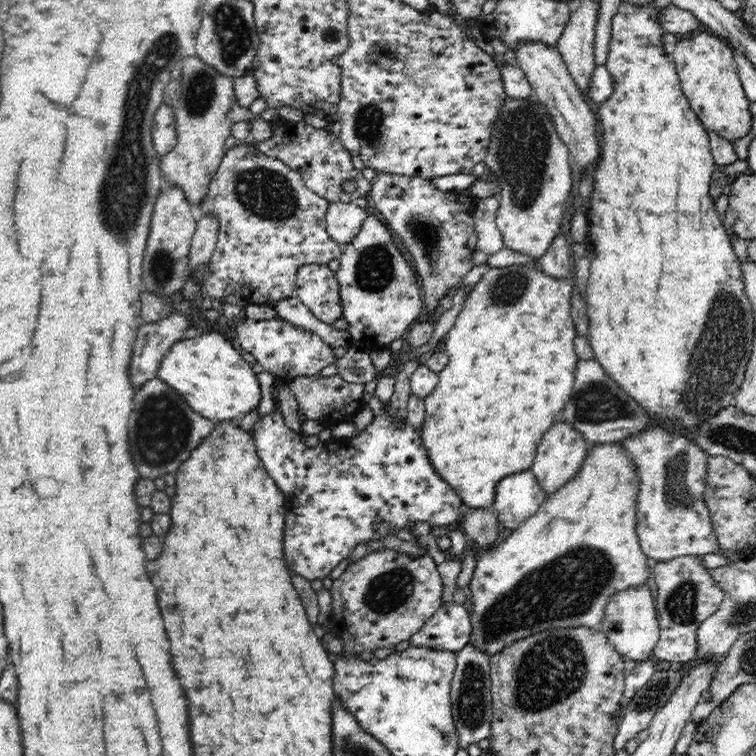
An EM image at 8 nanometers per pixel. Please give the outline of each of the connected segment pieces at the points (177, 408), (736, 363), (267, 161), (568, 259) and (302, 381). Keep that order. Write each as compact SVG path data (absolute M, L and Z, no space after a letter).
M150 380L142 390L136 392L134 412L130 416L130 451L141 478L158 478L162 474L174 473L184 460L214 430L218 423L192 412L182 396L172 392L164 382Z
M628 6L620 8L612 20L612 39L609 43L605 67L616 81L616 88L612 96L605 103L600 103L597 118L602 128L601 157L595 171L593 180L595 187L589 206L588 222L589 233L587 240L592 245L592 260L589 266L589 278L585 299L590 330L587 332L588 343L592 347L595 359L602 365L604 373L624 389L626 395L640 403L646 411L649 424L640 433L627 437L616 444L629 454L633 468L640 481L639 492L636 498L636 535L640 541L640 549L648 559L659 562L673 560L682 556L705 556L706 554L726 558L726 552L719 550L719 542L711 519L711 509L706 505L706 479L710 455L696 443L696 432L702 424L720 412L723 408L733 404L734 395L744 380L748 359L752 352L754 330L754 317L752 303L744 293L744 277L740 269L740 260L732 247L731 235L725 230L718 212L714 209L714 202L710 199L709 186L712 173L717 168L711 150L710 139L705 126L700 122L696 113L690 108L688 99L683 93L674 63L662 49L662 34L664 31L659 25L661 8L648 6L637 8Z
M238 140L223 156L216 175L208 184L208 192L197 207L198 215L217 219L217 245L208 264L202 292L212 298L234 294L246 304L266 304L275 308L276 303L294 296L295 276L305 264L325 264L340 258L343 248L326 232L325 218L330 201L308 188L298 171L293 171L281 160L266 156L255 148L255 143Z
M558 230L544 254L540 256L540 269L550 276L568 276L574 271L571 243L566 241L564 232Z
M320 375L296 377L286 384L298 401L301 414L307 419L318 420L324 428L333 428L339 424L347 423L365 404L365 384L352 384L340 378L340 375L320 377Z

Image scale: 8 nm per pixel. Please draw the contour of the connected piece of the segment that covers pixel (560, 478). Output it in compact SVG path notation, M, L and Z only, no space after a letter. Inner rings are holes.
M557 421L552 428L548 429L546 436L540 442L534 464L530 470L547 498L552 498L556 492L560 492L560 488L564 488L568 484L569 480L580 474L585 460L586 442L584 436L581 436L570 424Z

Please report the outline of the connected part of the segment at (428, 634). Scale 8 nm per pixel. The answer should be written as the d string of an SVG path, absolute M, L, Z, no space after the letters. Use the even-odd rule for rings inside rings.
M452 600L442 602L440 608L408 641L410 647L457 652L468 644L470 633L469 609Z

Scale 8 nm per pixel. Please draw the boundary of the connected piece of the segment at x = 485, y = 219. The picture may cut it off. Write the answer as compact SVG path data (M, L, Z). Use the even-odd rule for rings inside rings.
M496 194L483 199L475 199L475 232L478 240L473 251L475 264L486 262L492 254L505 247L503 236L496 225L498 196Z

